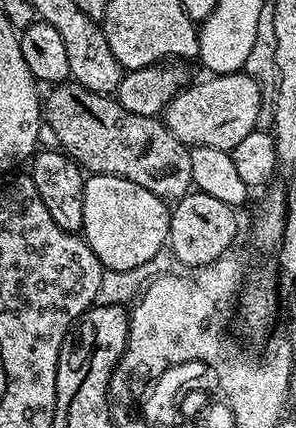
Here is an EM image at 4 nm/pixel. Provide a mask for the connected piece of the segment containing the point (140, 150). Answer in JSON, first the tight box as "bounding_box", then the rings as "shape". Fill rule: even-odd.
{"bounding_box":[43,80,191,200],"shape":[[[66,80],[54,85],[53,90],[43,98],[43,118],[53,129],[57,137],[56,145],[68,154],[82,171],[89,174],[106,174],[107,176],[123,176],[123,180],[131,180],[131,184],[139,184],[139,188],[147,188],[147,192],[155,192],[155,196],[166,200],[176,200],[190,193],[191,180],[190,147],[180,142],[165,127],[164,121],[156,116],[135,116],[135,112],[127,112],[117,103],[116,97],[96,94],[87,88]]]}

